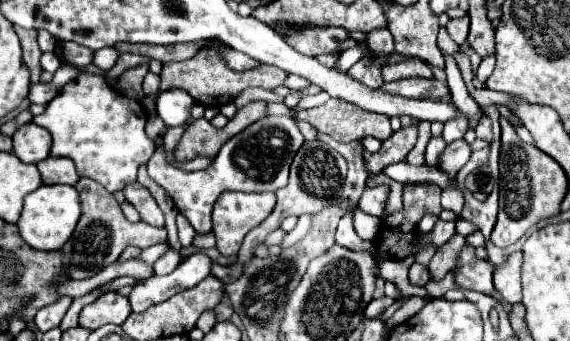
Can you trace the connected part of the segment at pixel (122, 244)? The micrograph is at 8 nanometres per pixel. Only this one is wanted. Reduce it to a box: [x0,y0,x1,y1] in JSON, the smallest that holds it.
[62,178,166,280]

